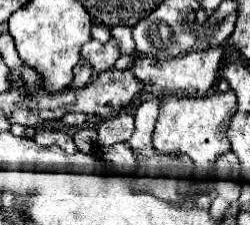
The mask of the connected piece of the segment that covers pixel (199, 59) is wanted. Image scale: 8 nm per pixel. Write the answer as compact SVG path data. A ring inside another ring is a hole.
M210 47L204 51L190 51L184 57L176 57L170 61L152 61L146 55L144 57L136 55L132 59L130 71L134 73L136 79L144 83L144 91L148 91L150 95L160 95L164 91L190 91L190 93L204 95L218 77L222 57L224 57L224 51L220 47Z

